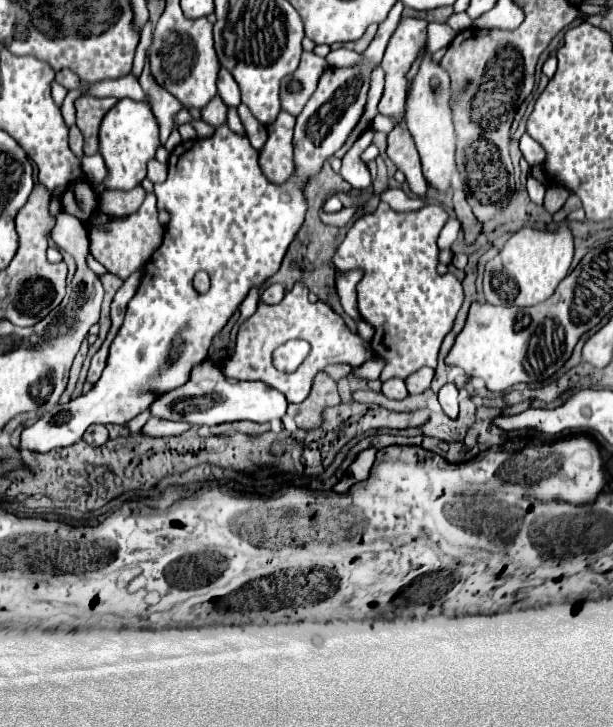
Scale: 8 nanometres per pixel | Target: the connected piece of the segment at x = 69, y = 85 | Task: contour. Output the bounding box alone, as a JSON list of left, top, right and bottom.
[55,70,79,90]

